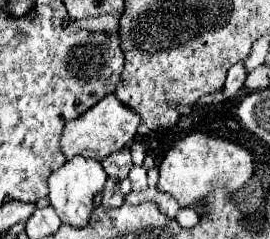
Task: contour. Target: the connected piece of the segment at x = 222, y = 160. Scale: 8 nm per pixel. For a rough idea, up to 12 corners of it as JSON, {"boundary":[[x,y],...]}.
{"boundary":[[190,133],[160,161],[156,189],[180,207],[216,179],[236,191],[252,155],[220,137]]}

